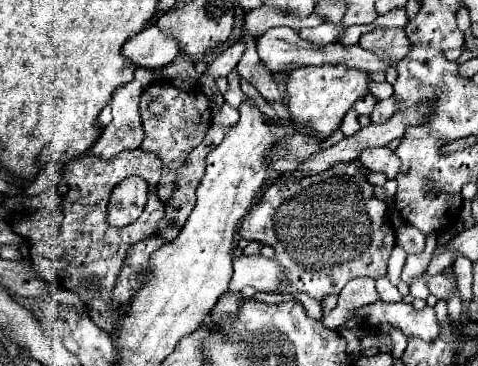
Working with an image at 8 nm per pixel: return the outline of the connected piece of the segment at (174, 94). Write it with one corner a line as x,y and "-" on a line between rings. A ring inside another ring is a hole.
155,82
141,94
139,114
141,114
141,122
143,122
143,132
145,132
141,148
159,154
159,158
163,162
163,176
157,184
157,196
163,204
169,204
173,190
175,190
177,170
185,164
185,160
193,152
193,148
197,148
203,142
203,138
209,130
211,102
205,96
205,92
201,90
201,86
195,86
193,90
181,90
169,82
-
151,100
165,102
165,116
163,118
153,118
147,112
147,106

